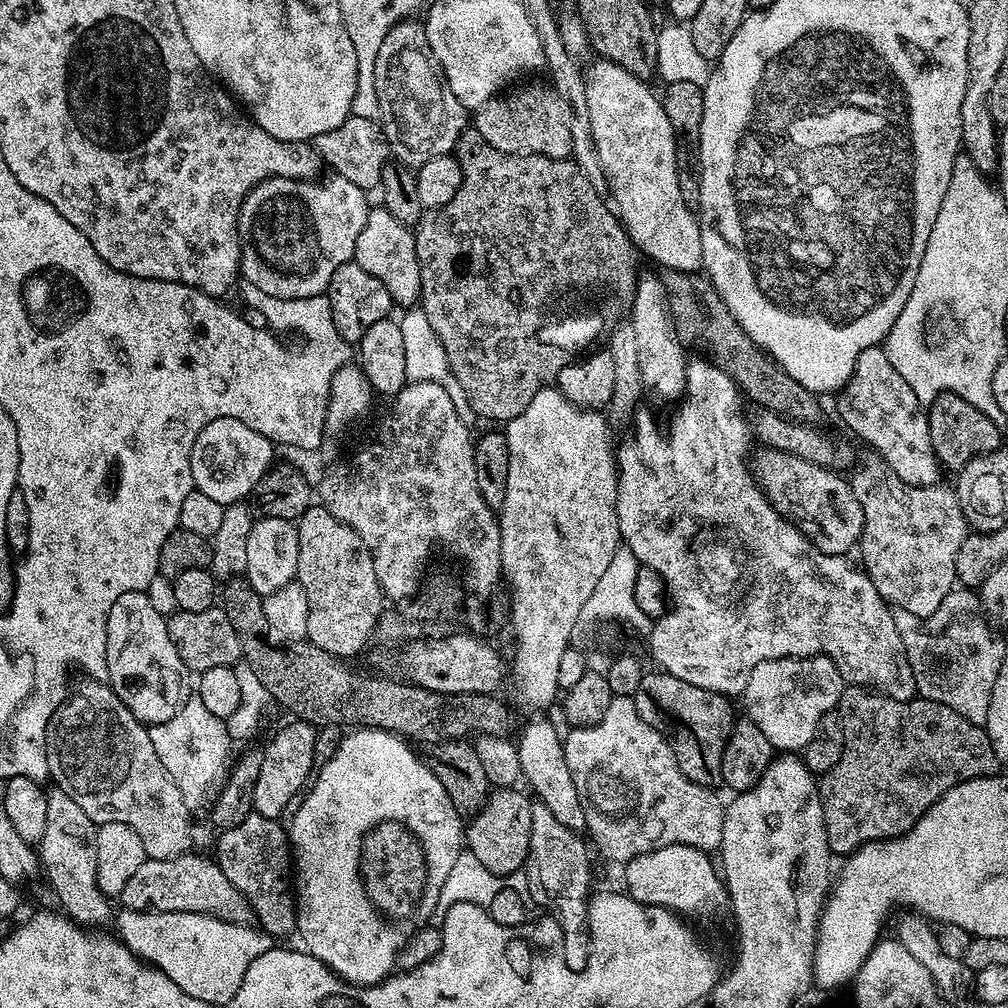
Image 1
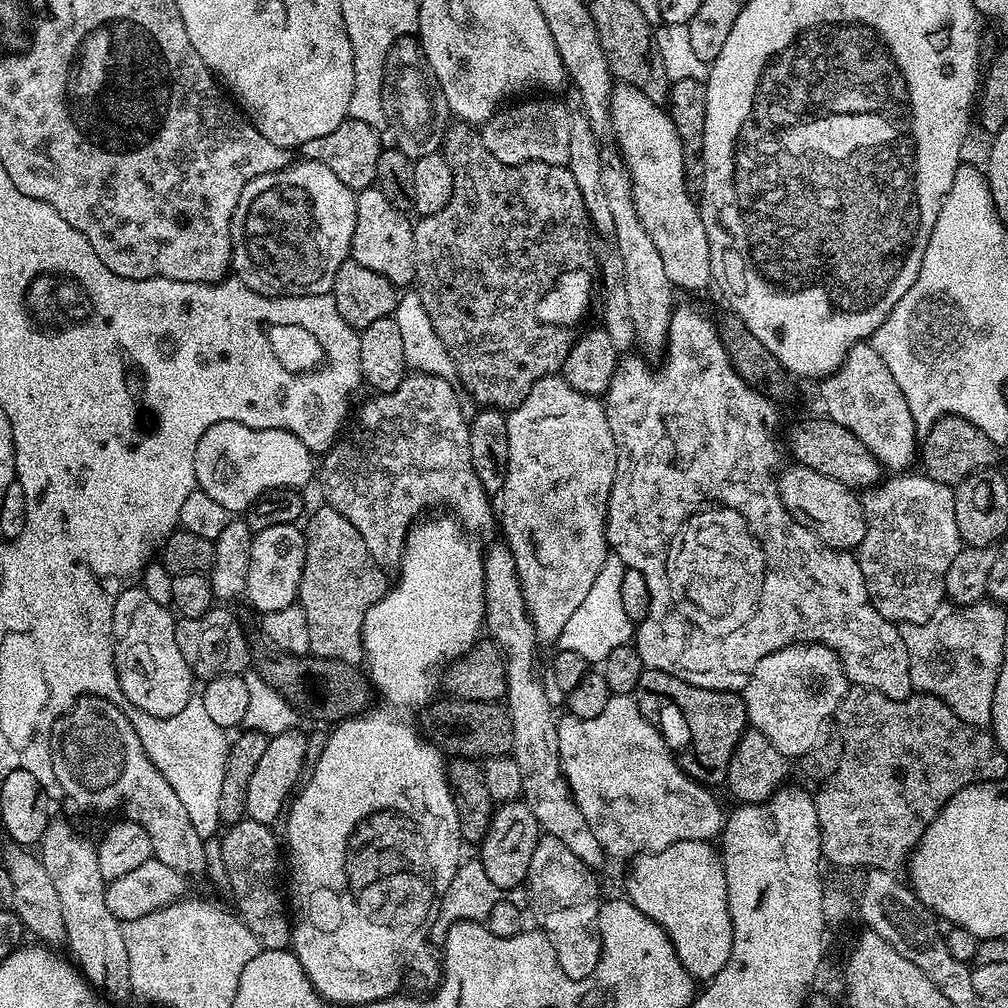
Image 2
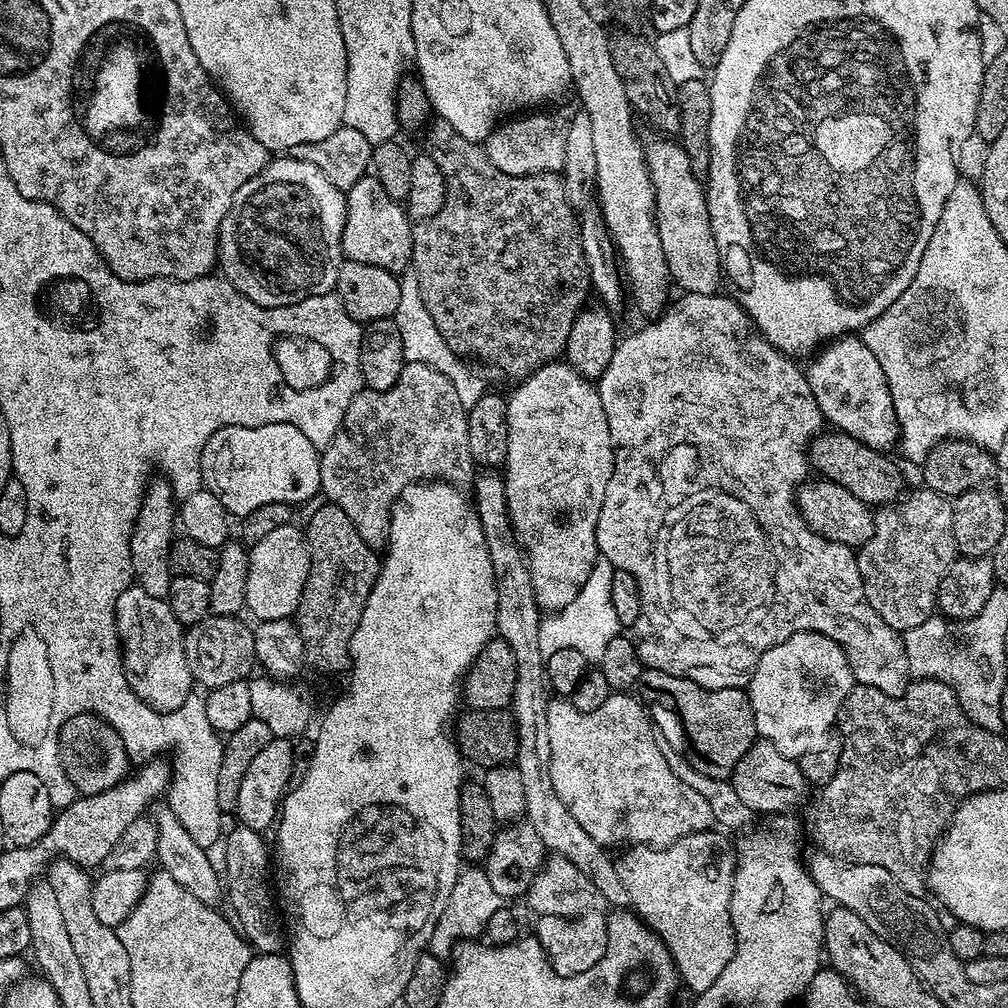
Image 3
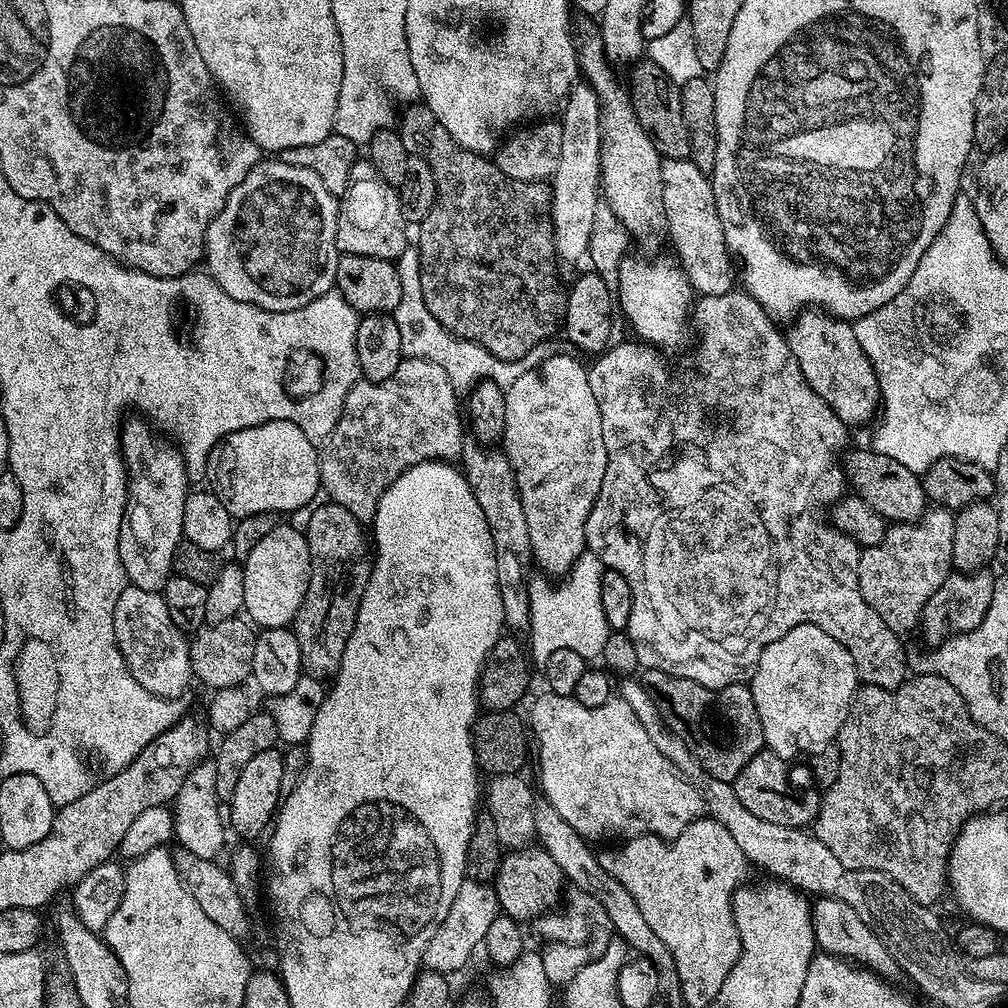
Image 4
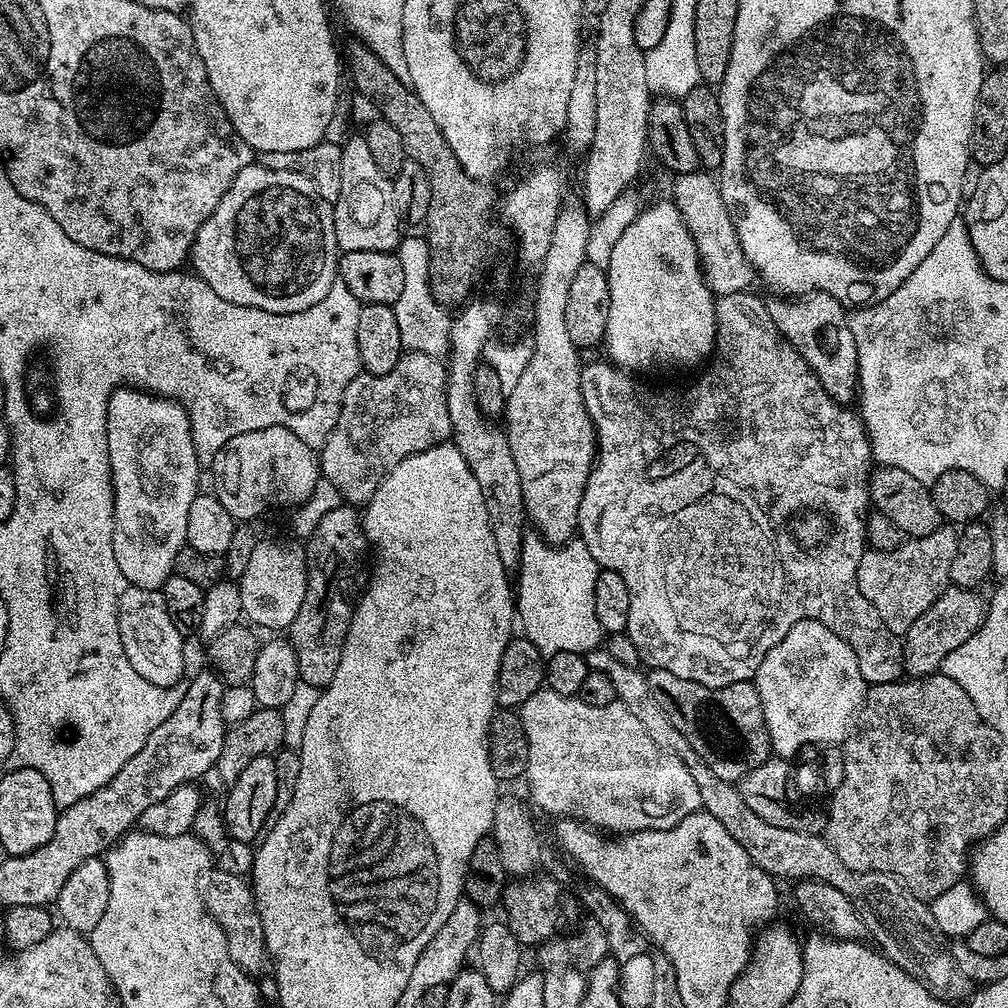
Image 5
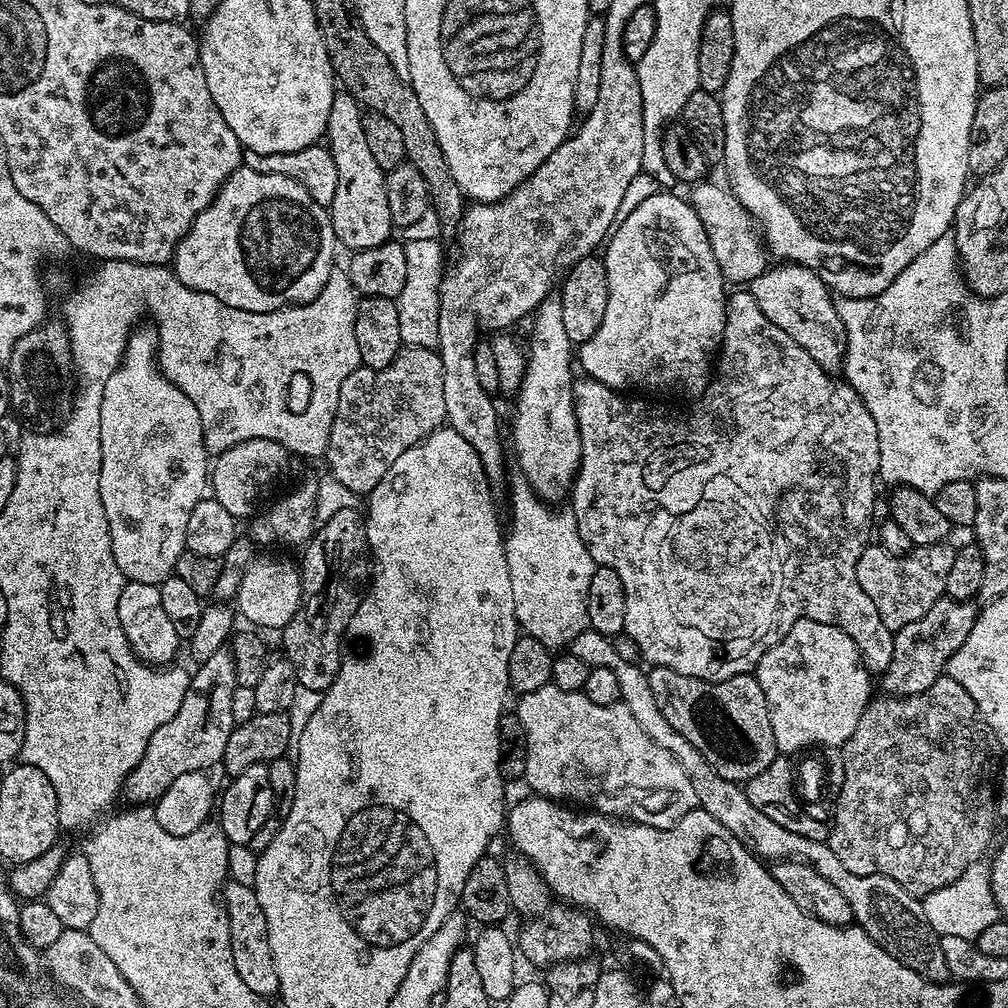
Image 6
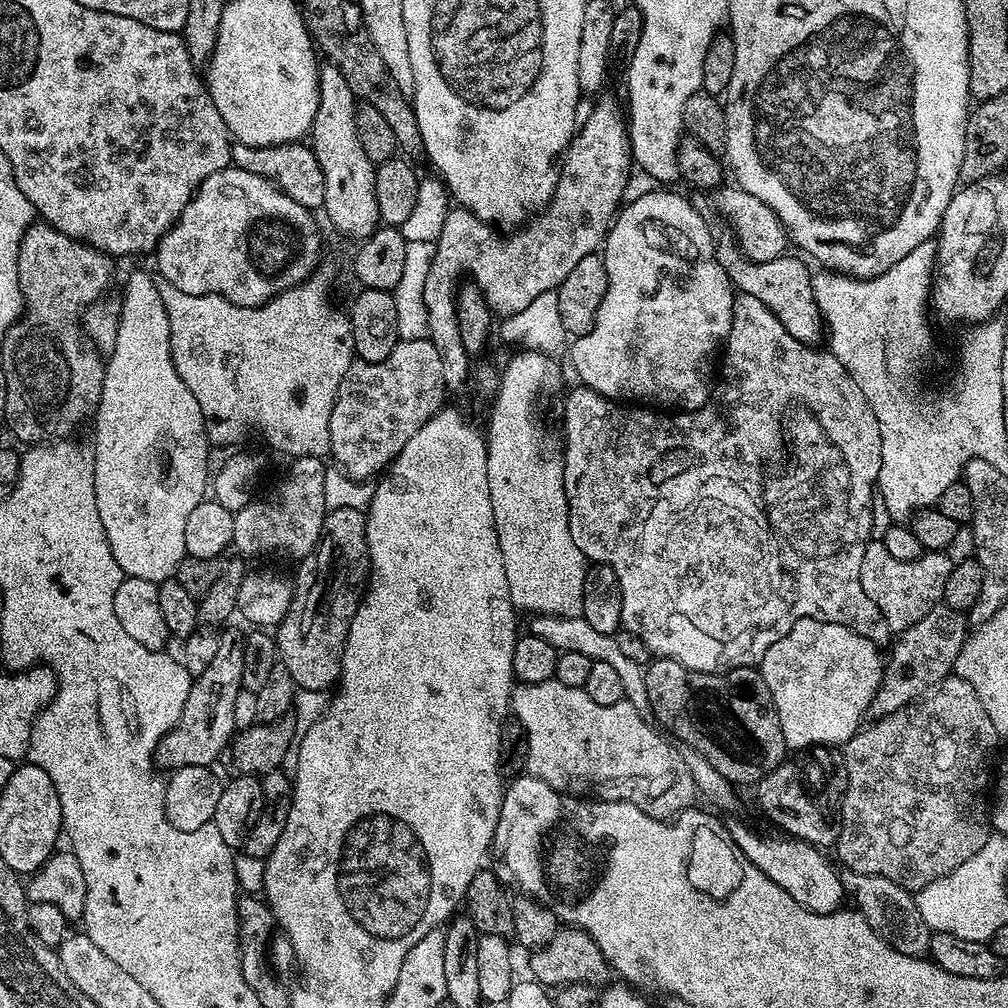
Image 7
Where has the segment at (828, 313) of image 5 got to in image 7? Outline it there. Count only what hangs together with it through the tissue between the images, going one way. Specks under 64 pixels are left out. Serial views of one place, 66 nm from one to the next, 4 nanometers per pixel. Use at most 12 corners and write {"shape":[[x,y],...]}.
{"shape":[[727,227],[714,235],[733,289],[758,298],[798,342],[826,325],[813,273],[785,254],[755,264]]}

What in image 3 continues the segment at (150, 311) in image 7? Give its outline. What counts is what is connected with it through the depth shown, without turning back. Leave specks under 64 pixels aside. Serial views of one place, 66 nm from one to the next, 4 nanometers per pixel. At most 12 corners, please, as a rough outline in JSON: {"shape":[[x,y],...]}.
{"shape":[[153,479],[132,526],[135,583],[163,600],[178,508]]}

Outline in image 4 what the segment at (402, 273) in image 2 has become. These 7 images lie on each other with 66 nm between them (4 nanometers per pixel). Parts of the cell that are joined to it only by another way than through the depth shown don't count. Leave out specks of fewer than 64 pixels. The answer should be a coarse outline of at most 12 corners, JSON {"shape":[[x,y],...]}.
{"shape":[[357,159],[336,246],[393,262],[410,247],[399,191]]}

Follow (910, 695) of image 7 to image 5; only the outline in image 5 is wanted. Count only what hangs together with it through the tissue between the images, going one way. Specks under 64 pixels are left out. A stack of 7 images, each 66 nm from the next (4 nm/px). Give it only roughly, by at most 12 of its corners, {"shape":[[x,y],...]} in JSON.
{"shape":[[949,586],[902,637],[904,672],[939,673],[984,620],[974,588]]}

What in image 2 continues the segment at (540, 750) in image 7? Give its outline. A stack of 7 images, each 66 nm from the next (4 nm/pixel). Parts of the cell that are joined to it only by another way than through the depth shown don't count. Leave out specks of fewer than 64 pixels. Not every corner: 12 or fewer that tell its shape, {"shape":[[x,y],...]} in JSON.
{"shape":[[635,695],[561,715],[568,789],[609,857],[712,842],[725,809]]}

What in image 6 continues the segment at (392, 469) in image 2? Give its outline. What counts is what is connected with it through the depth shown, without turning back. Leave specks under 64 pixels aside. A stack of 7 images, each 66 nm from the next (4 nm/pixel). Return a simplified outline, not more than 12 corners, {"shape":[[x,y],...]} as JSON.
{"shape":[[442,358],[356,368],[326,453],[367,494],[445,423]]}

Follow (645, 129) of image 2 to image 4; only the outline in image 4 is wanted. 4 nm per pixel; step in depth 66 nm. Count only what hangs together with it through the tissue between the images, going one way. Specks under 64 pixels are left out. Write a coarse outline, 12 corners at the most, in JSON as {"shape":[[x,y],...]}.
{"shape":[[664,160],[663,223],[693,293],[733,291],[711,179]]}

